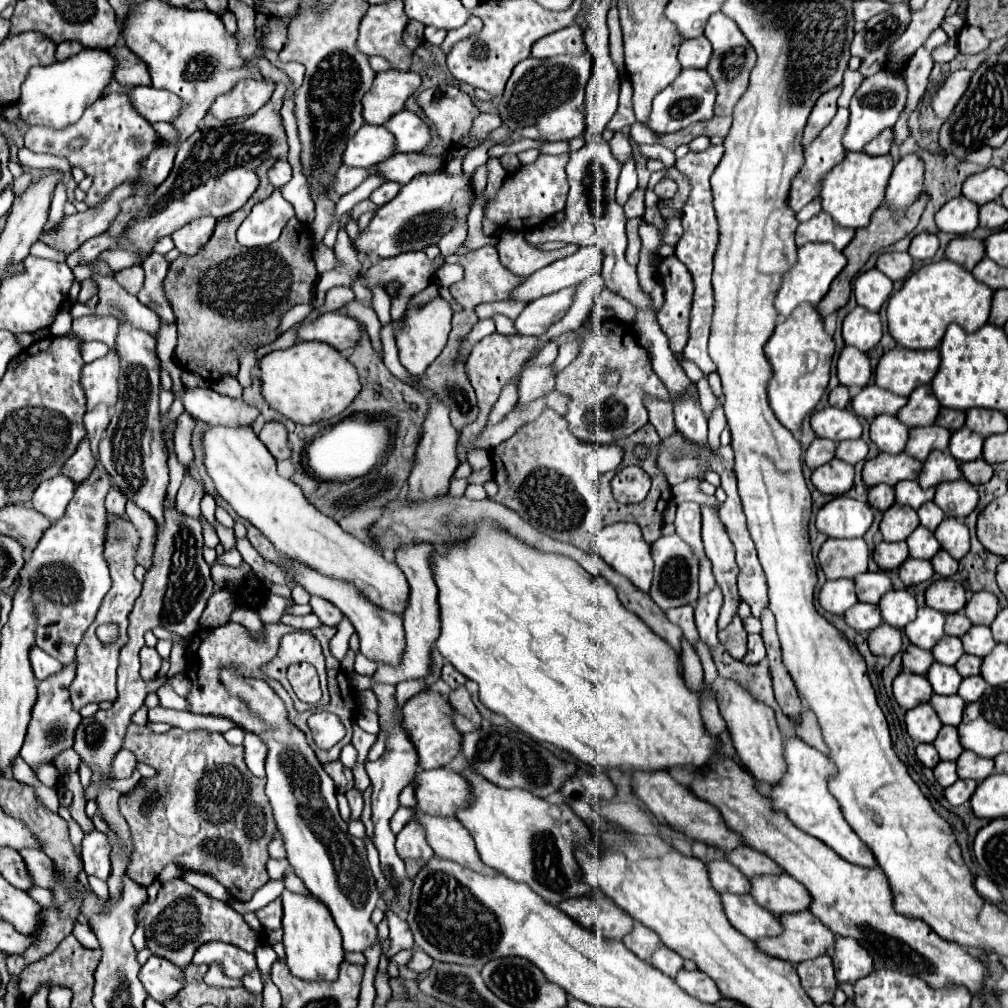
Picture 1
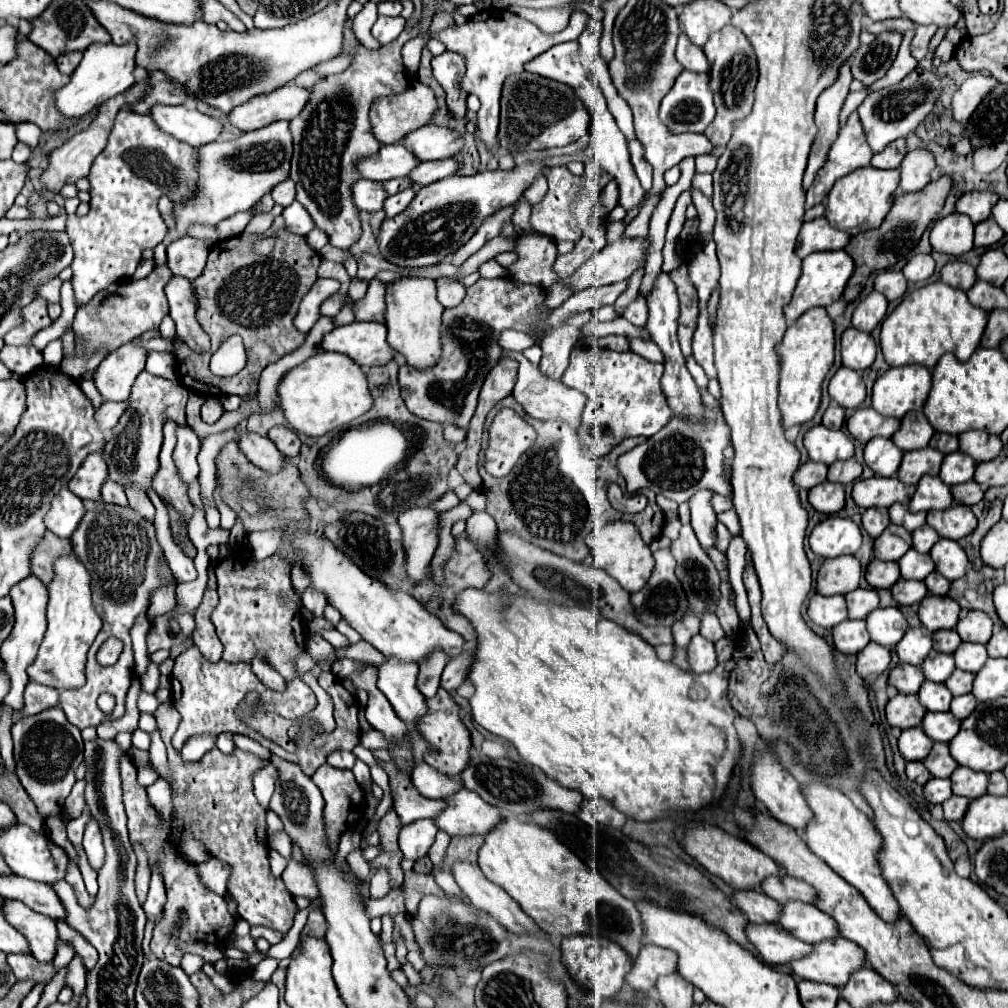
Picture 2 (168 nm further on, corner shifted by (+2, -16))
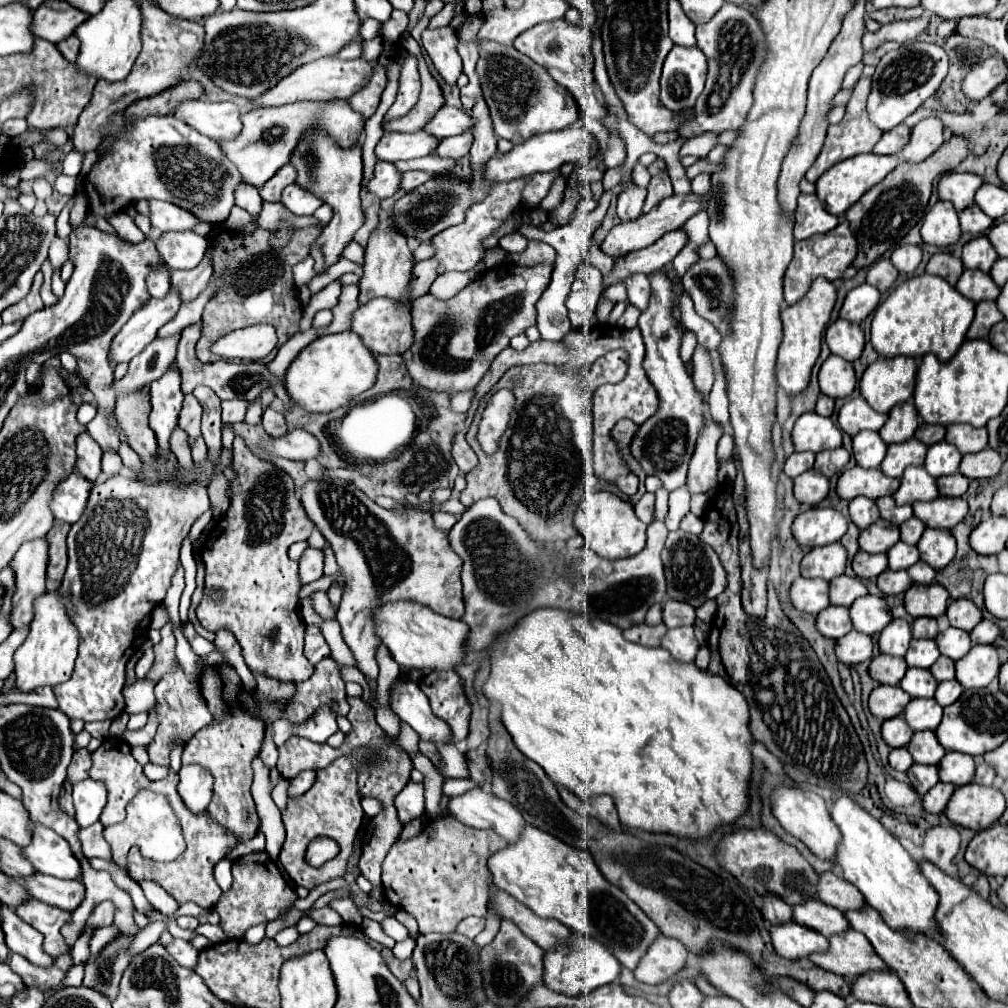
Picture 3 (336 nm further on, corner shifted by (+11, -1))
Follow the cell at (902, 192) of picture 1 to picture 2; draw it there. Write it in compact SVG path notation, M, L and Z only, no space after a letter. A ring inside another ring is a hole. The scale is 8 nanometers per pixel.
M914 150L910 154L906 154L906 158L902 160L900 172L900 186L898 186L898 194L908 194L908 192L920 192L934 174L936 162L934 156L926 150Z

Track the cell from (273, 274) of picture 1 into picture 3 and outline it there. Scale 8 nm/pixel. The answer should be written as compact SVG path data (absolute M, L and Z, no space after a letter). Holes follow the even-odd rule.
M303 227L297 229L291 237L289 245L283 249L269 249L269 231L255 229L253 235L241 237L235 231L223 231L213 241L209 241L207 251L213 257L213 269L221 271L223 277L219 279L219 293L207 303L203 313L203 329L205 335L201 337L201 343L197 345L197 357L203 363L219 361L221 357L211 353L211 343L215 343L219 337L257 323L269 323L277 329L279 343L277 347L261 359L263 363L269 363L275 359L277 349L291 339L299 331L299 319L303 313L303 307L297 299L297 287L293 283L293 265L303 261L309 255L311 243L319 237L321 229L317 227Z

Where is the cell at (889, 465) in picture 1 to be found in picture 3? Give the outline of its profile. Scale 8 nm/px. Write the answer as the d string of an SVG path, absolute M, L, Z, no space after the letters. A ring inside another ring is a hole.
M859 465L853 469L845 469L837 481L837 495L845 501L851 501L859 495L875 501L877 497L893 495L897 489L899 479L883 475L881 469L863 469Z

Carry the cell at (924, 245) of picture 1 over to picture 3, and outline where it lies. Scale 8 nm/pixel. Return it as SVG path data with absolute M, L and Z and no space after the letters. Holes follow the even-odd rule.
M903 245L893 251L891 263L897 267L899 273L913 273L921 263L921 247L917 245Z

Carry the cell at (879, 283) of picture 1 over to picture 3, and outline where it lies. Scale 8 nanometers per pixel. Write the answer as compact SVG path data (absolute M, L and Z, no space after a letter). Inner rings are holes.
M863 283L847 293L839 315L851 323L861 323L879 305L879 299L881 299L881 293L873 285Z

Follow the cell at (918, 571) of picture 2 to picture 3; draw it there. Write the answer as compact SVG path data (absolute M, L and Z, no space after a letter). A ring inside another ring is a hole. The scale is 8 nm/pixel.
M899 541L897 545L893 545L887 551L887 557L889 557L889 569L901 571L901 569L909 569L911 565L915 565L919 561L919 551L917 551L917 547Z

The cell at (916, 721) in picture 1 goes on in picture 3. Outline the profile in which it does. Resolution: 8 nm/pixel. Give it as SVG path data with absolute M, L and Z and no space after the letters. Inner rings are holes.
M903 717L887 719L881 725L881 737L889 747L905 747L909 743L911 735L913 735L913 731L909 729L909 725Z

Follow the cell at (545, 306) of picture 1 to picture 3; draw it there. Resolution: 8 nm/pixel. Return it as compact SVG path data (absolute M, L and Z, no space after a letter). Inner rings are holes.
M683 227L675 229L673 233L665 233L665 237L661 237L653 245L649 245L645 249L637 249L637 251L629 253L623 261L615 263L613 273L603 281L603 285L609 287L611 283L623 281L623 277L627 277L631 273L651 273L651 271L669 267L671 261L675 259L675 255L689 243L687 239L689 237L683 231Z

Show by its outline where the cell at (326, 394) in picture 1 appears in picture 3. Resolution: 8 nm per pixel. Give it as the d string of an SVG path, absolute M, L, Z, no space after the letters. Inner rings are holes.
M343 331L335 335L323 335L309 343L297 359L291 363L285 375L285 387L291 399L311 413L329 413L347 405L359 393L371 389L377 381L379 365L361 345L361 339L353 331Z

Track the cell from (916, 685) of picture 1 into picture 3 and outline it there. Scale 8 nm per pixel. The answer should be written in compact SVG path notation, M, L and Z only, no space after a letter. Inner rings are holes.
M877 685L869 697L869 711L881 719L893 719L903 713L909 701L911 697L899 685Z

